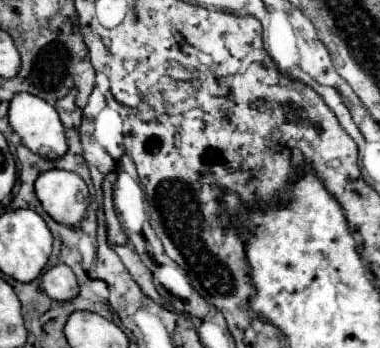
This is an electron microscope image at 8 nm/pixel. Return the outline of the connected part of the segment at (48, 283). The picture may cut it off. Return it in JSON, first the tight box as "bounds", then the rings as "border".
{"bounds":[41,264,79,302],"border":[[[57,264],[51,270],[47,270],[41,276],[41,288],[49,298],[55,298],[57,302],[73,300],[79,294],[79,282],[73,270],[65,264]]]}

